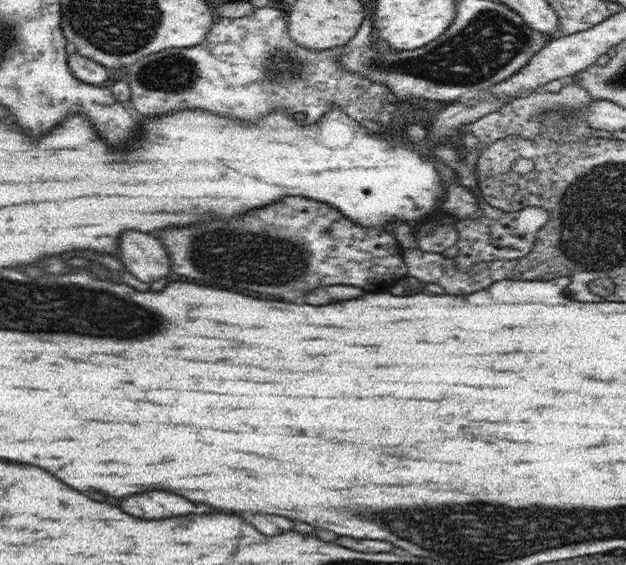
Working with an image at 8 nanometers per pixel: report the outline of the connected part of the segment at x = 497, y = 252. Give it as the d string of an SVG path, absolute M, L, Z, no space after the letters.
M478 196L481 216L479 218L457 219L457 246L460 251L454 257L458 271L466 273L479 261L515 260L530 253L538 230L548 221L549 211L536 206L526 207L517 212L505 212L492 207Z

